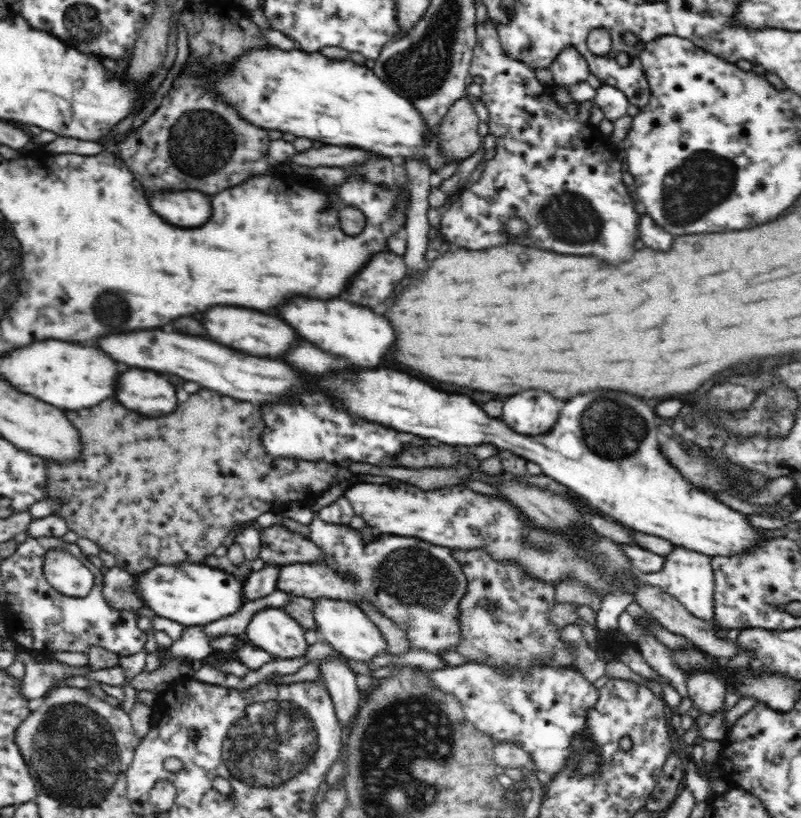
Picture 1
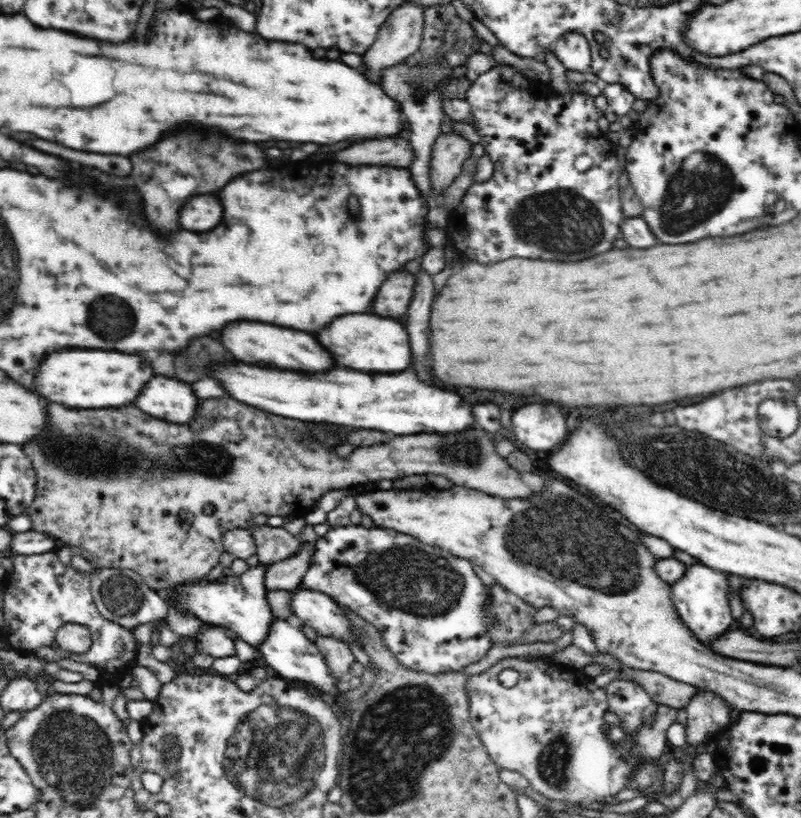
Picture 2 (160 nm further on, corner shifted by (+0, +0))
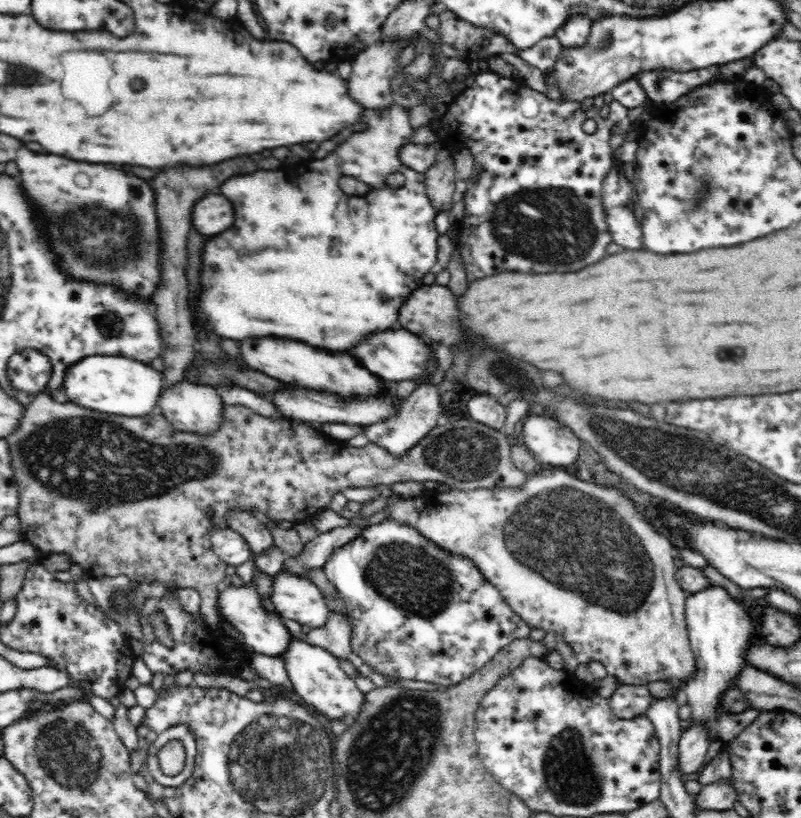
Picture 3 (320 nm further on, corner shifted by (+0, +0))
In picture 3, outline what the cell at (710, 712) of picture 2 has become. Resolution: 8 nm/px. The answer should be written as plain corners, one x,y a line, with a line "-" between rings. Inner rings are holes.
695,723
679,740
678,766
684,776
693,779
704,767
704,758
712,742
704,723

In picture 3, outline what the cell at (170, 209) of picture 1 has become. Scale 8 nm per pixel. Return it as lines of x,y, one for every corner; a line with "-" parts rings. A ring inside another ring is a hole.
206,196
204,200
200,199
192,208
192,222
196,230
204,232
206,236
220,234
228,230
234,222
234,210
232,202
224,196

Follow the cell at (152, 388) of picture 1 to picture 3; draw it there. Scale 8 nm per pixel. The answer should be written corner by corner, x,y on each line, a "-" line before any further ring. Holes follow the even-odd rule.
189,379
166,387
155,408
160,412
162,422
171,424
174,429
192,434
214,434
220,428
226,405
220,395
216,388
200,385

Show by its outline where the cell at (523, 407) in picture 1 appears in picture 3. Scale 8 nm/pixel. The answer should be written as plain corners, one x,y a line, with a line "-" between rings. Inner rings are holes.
547,414
522,418
524,444
540,462
570,466
578,460
580,439
564,424

